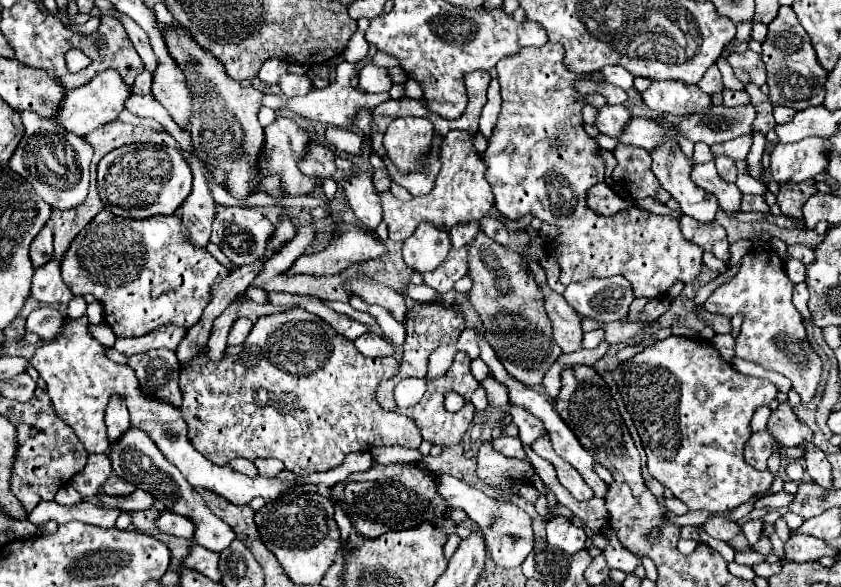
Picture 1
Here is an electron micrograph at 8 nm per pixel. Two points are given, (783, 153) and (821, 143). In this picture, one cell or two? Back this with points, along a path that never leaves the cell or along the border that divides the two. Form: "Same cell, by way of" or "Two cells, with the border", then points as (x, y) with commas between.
Same cell, by way of (809, 145)

